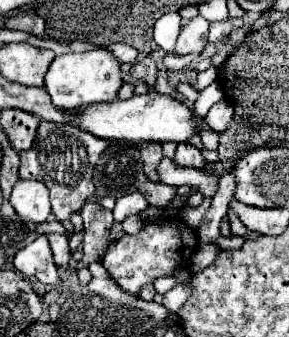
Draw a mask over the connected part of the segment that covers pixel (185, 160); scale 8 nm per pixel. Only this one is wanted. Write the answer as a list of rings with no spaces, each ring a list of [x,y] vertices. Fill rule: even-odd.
[[[187,142],[177,144],[175,162],[179,162],[179,166],[191,166],[191,168],[203,168],[207,164],[203,154],[201,154],[201,148],[187,144]]]

